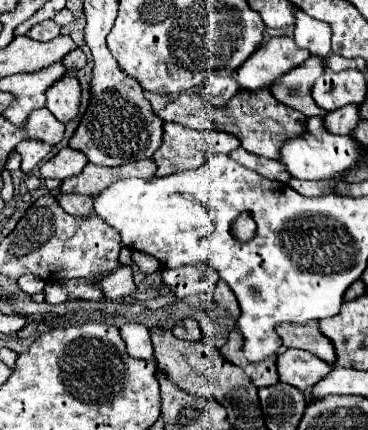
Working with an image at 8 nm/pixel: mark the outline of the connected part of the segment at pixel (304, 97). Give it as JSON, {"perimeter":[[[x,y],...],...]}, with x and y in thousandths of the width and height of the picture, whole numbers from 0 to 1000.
{"perimeter":[[[842,130],[842,140],[821,149],[821,158],[799,158],[799,167],[788,167],[788,177],[777,177],[777,186],[755,195],[755,205],[734,205],[734,214],[745,219],[750,233],[783,242],[788,251],[832,270],[880,274],[891,260],[848,233],[848,200],[880,172],[880,163],[886,140],[870,130]]]}

